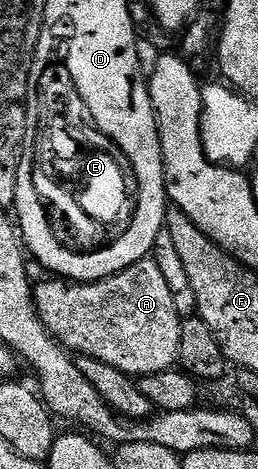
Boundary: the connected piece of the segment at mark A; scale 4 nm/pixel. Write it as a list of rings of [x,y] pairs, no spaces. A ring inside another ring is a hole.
[[[155,258],[138,261],[122,269],[122,273],[114,273],[97,283],[70,283],[59,277],[49,280],[49,283],[35,284],[36,311],[40,314],[41,323],[65,351],[114,365],[114,369],[133,377],[162,373],[177,366],[182,317],[178,309],[174,309],[174,293],[170,293],[170,285],[166,285],[166,277],[162,277]]]

